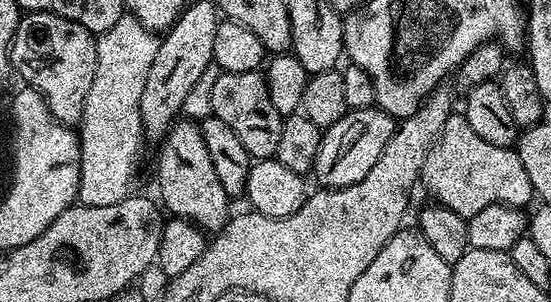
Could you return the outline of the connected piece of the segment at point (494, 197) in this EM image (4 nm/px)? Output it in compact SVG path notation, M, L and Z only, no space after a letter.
M454 115L447 119L443 131L431 147L427 159L421 168L420 184L430 193L438 205L455 211L466 219L474 217L483 207L498 203L514 207L525 207L535 194L531 179L519 159L516 148L495 147L487 139L479 139L471 131L471 123L463 115Z

